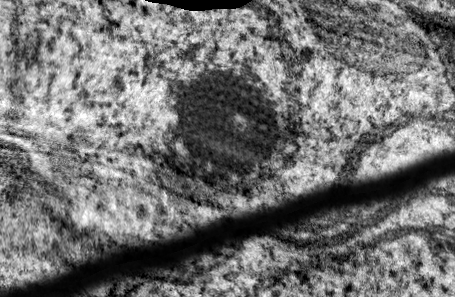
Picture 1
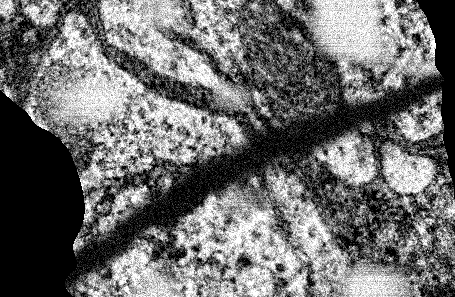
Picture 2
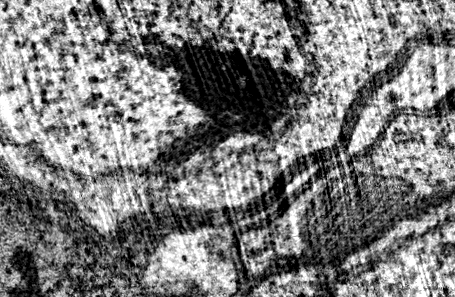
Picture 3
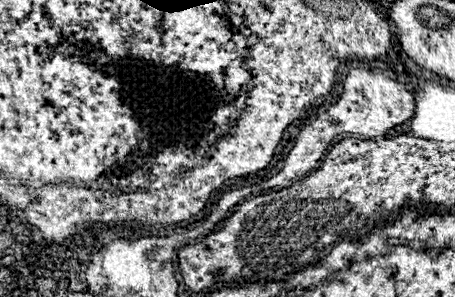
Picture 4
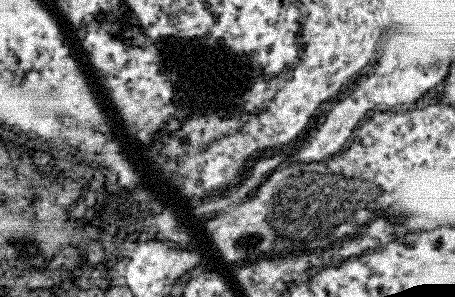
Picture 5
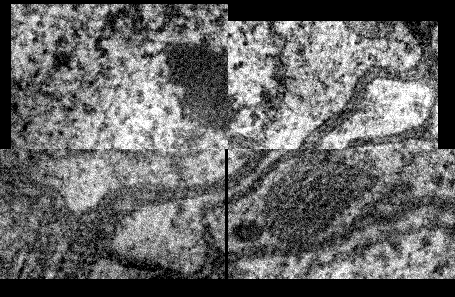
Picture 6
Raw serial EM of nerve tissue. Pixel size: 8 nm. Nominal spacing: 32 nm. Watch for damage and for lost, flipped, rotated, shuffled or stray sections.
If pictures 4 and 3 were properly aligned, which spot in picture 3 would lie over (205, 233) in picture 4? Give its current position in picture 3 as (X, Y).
(270, 217)

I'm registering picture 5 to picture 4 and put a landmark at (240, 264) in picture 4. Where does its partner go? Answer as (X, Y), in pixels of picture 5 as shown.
(273, 233)

